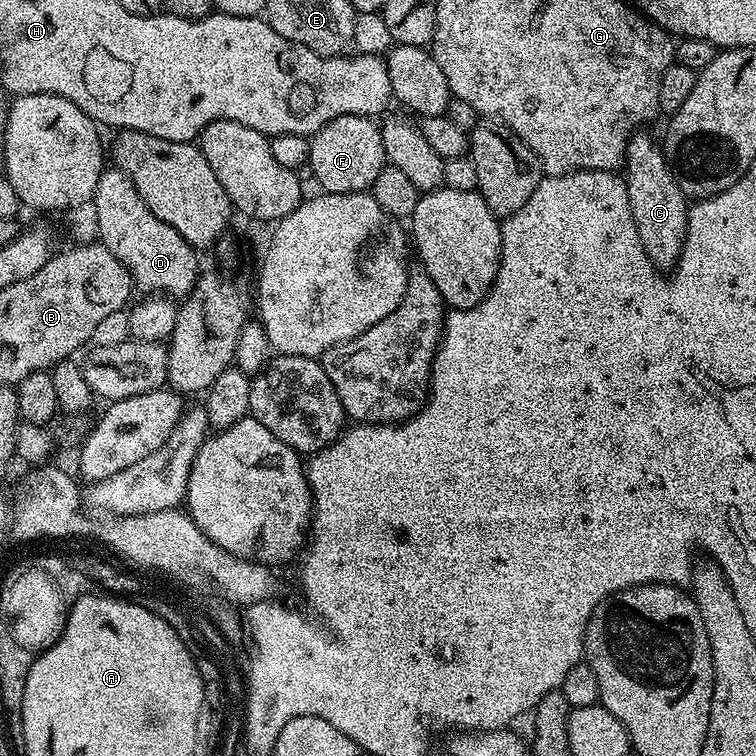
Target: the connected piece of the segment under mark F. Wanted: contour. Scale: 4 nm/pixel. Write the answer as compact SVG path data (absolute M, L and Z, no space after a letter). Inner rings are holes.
M339 116L326 126L322 126L311 137L310 158L308 163L314 168L314 181L321 184L324 192L334 194L350 194L351 192L368 192L372 187L374 178L382 174L386 167L384 158L384 139L380 133L377 121L367 116Z

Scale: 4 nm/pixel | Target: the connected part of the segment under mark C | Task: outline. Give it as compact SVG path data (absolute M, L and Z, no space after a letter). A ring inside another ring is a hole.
M637 130L629 138L627 168L626 183L630 198L630 214L634 218L638 238L657 269L675 269L688 233L689 197L685 196L684 191L678 186L657 137L655 140L648 130Z

